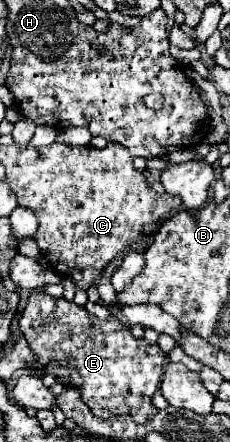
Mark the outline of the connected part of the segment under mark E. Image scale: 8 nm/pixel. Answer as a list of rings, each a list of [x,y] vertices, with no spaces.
[[[33,291],[29,295],[27,307],[21,313],[19,329],[27,337],[27,343],[35,355],[35,361],[27,365],[25,371],[35,377],[53,375],[55,379],[59,379],[63,387],[75,387],[93,415],[101,419],[111,419],[117,415],[133,415],[137,425],[145,425],[159,411],[151,403],[151,399],[161,385],[163,353],[157,345],[147,345],[145,337],[139,337],[139,339],[133,337],[117,317],[99,319],[93,313],[89,313],[85,307],[73,301],[67,301],[63,297],[61,299],[51,297],[45,291]]]

